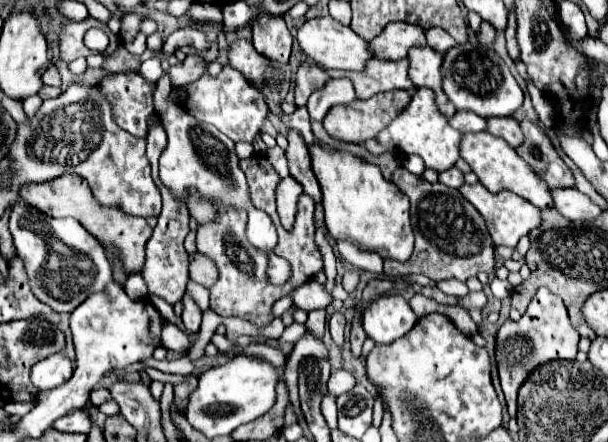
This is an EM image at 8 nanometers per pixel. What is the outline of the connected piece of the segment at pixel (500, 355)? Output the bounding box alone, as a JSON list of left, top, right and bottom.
[496,287,578,419]

